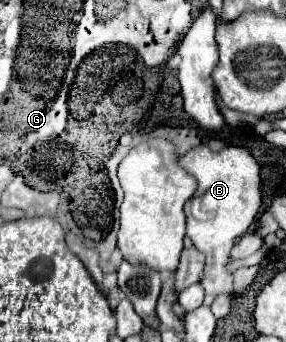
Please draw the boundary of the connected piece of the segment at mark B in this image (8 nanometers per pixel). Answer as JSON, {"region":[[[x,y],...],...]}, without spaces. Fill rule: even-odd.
{"region":[[[207,146],[191,148],[179,158],[179,166],[187,170],[197,180],[195,194],[185,204],[185,214],[189,220],[189,238],[195,248],[205,254],[205,272],[201,284],[205,288],[205,306],[211,306],[215,296],[231,292],[233,276],[225,270],[229,262],[229,252],[239,236],[243,236],[261,206],[261,178],[259,164],[243,146],[225,146],[219,152]]]}

